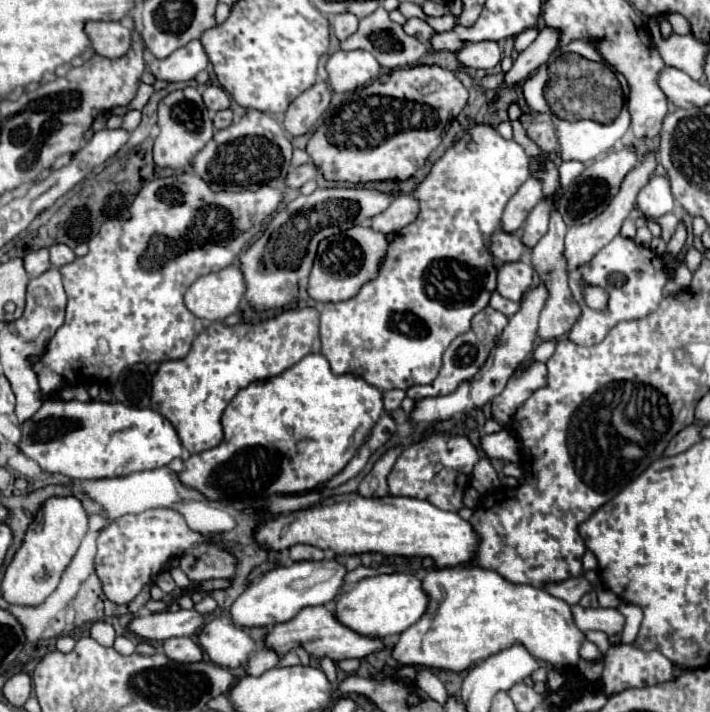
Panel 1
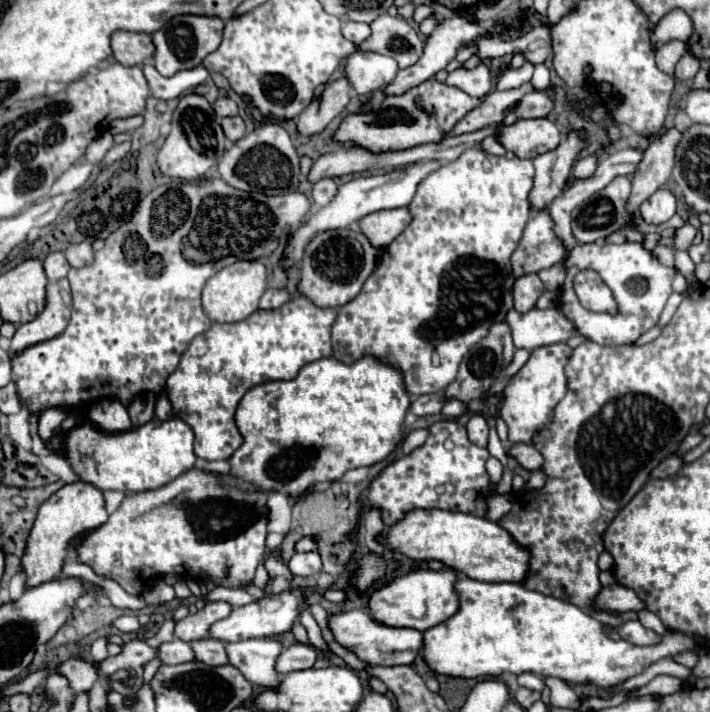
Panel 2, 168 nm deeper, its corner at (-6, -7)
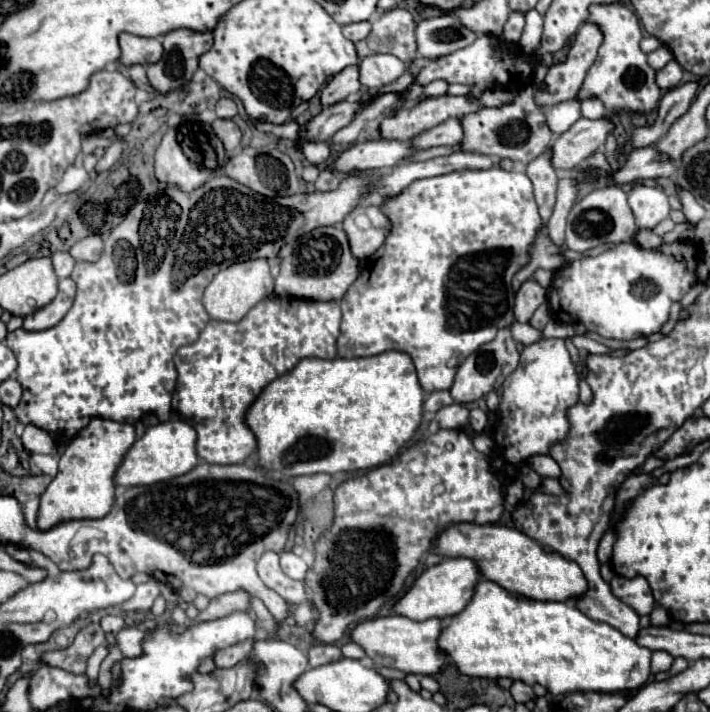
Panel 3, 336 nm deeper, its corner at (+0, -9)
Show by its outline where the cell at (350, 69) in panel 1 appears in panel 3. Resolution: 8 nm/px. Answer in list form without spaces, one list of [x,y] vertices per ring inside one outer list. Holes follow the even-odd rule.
[[[375,54],[365,56],[359,62],[361,84],[369,90],[379,90],[391,82],[395,82],[405,72],[405,64],[393,54]]]

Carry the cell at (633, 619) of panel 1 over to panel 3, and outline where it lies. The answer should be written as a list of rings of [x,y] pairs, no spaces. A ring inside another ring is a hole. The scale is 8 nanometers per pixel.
[[[655,606],[653,612],[649,614],[649,618],[651,618],[651,624],[653,624],[653,626],[667,626],[669,620],[671,620],[669,614],[667,614],[667,610],[661,608],[661,606]]]

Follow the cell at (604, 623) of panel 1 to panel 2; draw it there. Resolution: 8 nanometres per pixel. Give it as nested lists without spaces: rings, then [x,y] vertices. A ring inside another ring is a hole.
[[[625,622],[623,626],[619,626],[615,630],[615,636],[623,638],[631,644],[639,644],[639,646],[649,646],[649,644],[661,642],[661,636],[655,634],[653,630],[645,628],[641,622]]]

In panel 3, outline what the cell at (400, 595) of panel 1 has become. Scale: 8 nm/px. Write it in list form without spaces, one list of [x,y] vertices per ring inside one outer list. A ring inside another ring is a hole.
[[[445,558],[443,562],[427,568],[411,588],[395,602],[393,614],[405,614],[415,622],[423,622],[425,618],[451,618],[459,614],[473,596],[473,588],[477,584],[479,570],[469,558]]]

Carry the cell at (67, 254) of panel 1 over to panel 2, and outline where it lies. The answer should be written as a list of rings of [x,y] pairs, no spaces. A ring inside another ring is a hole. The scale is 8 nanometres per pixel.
[[[81,242],[81,244],[71,244],[65,250],[65,256],[73,268],[81,268],[81,266],[89,266],[93,262],[95,252],[89,242]]]

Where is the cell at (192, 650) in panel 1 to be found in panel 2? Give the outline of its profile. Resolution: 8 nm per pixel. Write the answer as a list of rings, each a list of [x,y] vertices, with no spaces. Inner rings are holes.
[[[197,640],[191,644],[195,648],[195,654],[199,656],[199,662],[209,664],[209,666],[223,666],[229,662],[227,652],[225,652],[225,642],[221,640]]]

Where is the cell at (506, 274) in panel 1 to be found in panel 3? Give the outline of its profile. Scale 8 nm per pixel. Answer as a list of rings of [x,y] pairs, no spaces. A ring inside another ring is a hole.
[[[533,278],[525,280],[515,294],[515,318],[519,322],[529,322],[543,302],[547,302],[547,290]]]

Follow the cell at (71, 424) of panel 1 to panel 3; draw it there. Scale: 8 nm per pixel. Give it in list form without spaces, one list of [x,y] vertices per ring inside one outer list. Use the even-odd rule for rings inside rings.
[[[183,420],[161,422],[157,426],[147,428],[147,432],[137,438],[137,442],[129,448],[129,454],[125,454],[121,466],[117,468],[117,486],[151,486],[155,482],[187,474],[199,462],[195,452],[195,440],[197,432]]]

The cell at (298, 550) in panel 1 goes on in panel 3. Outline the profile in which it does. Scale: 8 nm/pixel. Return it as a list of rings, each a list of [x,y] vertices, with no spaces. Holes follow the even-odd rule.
[[[283,552],[281,554],[281,568],[293,580],[305,580],[307,570],[309,570],[307,562],[301,556],[293,554],[293,552]]]

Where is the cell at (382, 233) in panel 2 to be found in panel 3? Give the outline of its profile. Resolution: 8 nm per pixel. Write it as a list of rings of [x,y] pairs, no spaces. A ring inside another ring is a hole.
[[[357,206],[343,220],[343,230],[349,236],[353,256],[365,260],[383,246],[389,236],[391,222],[379,206]]]

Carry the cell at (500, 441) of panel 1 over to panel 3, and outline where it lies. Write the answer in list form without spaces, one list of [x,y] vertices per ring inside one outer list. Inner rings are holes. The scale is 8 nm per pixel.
[[[537,454],[533,458],[529,458],[529,466],[539,474],[539,476],[549,476],[549,478],[559,478],[561,476],[561,468],[557,466],[557,462],[547,456],[547,454]]]

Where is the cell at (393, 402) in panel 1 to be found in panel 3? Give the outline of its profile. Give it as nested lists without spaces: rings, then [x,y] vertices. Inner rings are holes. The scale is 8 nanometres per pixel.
[[[447,390],[431,392],[431,394],[427,394],[427,398],[425,398],[425,402],[423,402],[423,410],[427,410],[427,412],[437,412],[439,408],[449,406],[449,404],[453,404],[453,398],[451,398],[451,394],[449,394]]]

